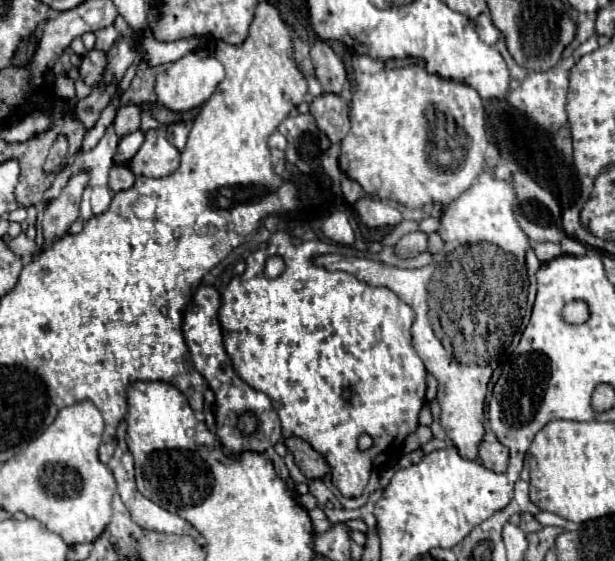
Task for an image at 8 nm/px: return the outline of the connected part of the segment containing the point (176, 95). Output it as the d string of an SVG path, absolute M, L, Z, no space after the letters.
M189 52L185 58L173 62L165 72L157 74L157 84L155 84L157 100L159 104L163 104L165 108L173 112L187 112L187 110L199 108L201 104L205 104L211 98L221 78L225 78L225 72L223 72L221 62L215 56Z

